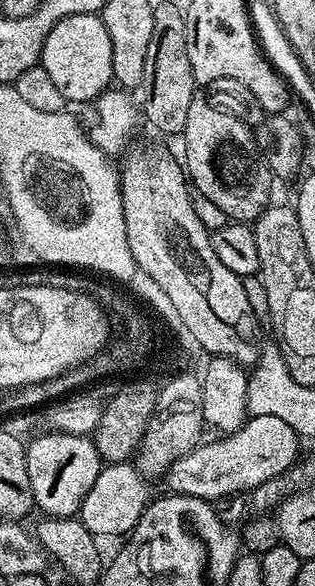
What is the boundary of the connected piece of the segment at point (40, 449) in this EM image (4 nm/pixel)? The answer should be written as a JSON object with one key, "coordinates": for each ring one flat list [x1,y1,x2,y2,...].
{"coordinates":[[48,432,28,443,25,459,27,476,31,480,33,505,45,516,72,518,80,511,91,484,99,476,103,459,95,448,92,437]]}

